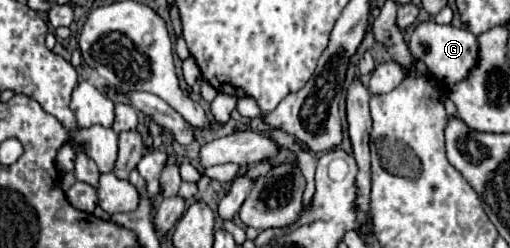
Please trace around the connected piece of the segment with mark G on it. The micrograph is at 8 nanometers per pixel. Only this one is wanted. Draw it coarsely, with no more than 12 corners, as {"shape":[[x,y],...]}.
{"shape":[[433,20],[415,28],[409,48],[443,84],[477,64],[477,38]]}

